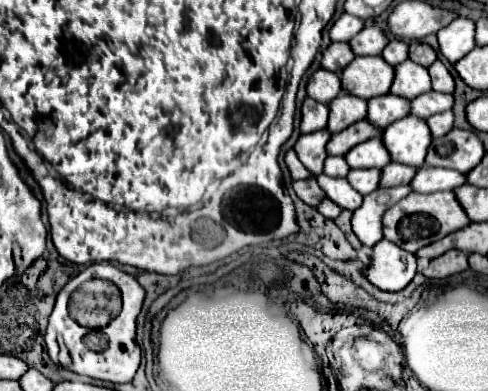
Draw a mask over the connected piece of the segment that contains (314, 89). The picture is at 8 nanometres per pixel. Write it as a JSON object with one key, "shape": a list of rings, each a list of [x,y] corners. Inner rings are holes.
{"shape":[[[316,70],[306,86],[308,90],[308,96],[322,102],[322,104],[328,104],[332,102],[332,98],[336,98],[340,92],[342,92],[342,82],[340,82],[340,74],[336,72],[330,72],[330,70]]]}

